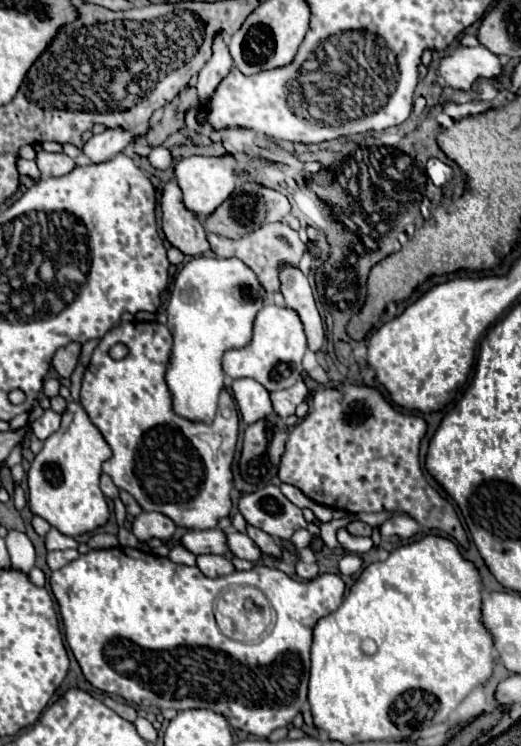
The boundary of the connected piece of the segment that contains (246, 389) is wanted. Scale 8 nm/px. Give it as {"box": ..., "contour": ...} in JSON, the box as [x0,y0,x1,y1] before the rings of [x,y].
{"box":[232,379,272,423],"contour":[[[234,379],[232,381],[232,395],[236,399],[238,411],[244,419],[244,423],[254,423],[266,415],[272,413],[270,393],[258,385],[254,379]]]}

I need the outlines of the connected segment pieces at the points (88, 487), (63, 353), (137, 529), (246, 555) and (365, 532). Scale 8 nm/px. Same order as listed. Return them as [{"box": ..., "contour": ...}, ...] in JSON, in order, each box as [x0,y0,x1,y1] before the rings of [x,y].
[{"box":[28,401,110,537],"contour":[[[68,401],[68,411],[62,413],[62,425],[52,433],[42,451],[34,457],[28,471],[28,507],[34,515],[46,519],[54,529],[68,537],[90,533],[102,527],[110,509],[100,491],[102,463],[110,457],[110,447],[94,429],[80,403]]]},{"box":[52,343,82,379],"contour":[[[68,343],[62,349],[58,349],[58,353],[54,355],[52,365],[54,365],[54,369],[58,371],[58,375],[62,379],[70,379],[74,367],[78,365],[80,351],[82,351],[82,345],[80,343]]]},{"box":[132,513,176,541],"contour":[[[140,513],[132,523],[132,533],[138,541],[150,541],[150,539],[170,539],[176,531],[174,521],[170,521],[162,513]]]},{"box":[228,531,262,563],"contour":[[[238,531],[230,533],[228,545],[230,545],[230,551],[240,559],[246,559],[246,561],[252,561],[252,563],[258,563],[262,559],[260,547],[254,545],[254,541],[246,533],[238,533]]]},{"box":[346,521,372,537],"contour":[[[360,521],[350,523],[350,525],[346,527],[346,531],[348,531],[350,535],[356,535],[356,537],[368,537],[368,535],[372,535],[372,529],[370,529],[366,523],[360,523]]]}]

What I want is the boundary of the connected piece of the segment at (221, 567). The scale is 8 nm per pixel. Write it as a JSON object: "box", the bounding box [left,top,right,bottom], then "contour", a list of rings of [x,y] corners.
{"box":[196,555,234,577],"contour":[[[198,555],[196,563],[206,577],[220,577],[220,575],[230,575],[234,571],[232,561],[228,561],[224,555]]]}

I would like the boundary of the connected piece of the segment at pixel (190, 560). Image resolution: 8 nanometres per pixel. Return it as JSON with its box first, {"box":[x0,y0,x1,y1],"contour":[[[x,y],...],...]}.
{"box":[168,545,196,565],"contour":[[[184,545],[172,547],[172,551],[170,551],[168,557],[170,557],[174,563],[184,563],[184,565],[194,565],[194,563],[196,563],[196,555],[190,553]]]}

